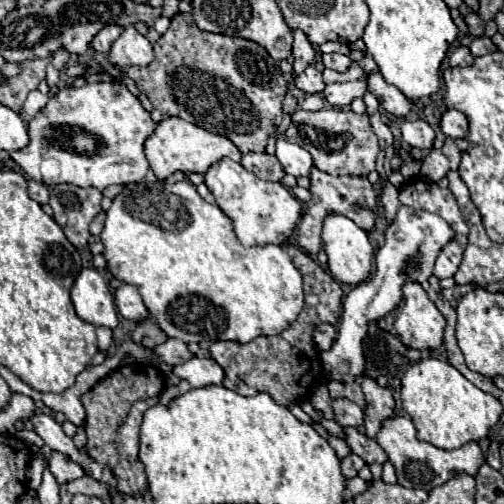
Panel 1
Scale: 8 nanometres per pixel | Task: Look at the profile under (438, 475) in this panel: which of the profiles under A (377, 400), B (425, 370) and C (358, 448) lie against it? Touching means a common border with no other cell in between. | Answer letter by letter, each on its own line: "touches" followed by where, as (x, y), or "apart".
A: touches (381, 425)
B: touches (436, 445)
C: touches (382, 448)

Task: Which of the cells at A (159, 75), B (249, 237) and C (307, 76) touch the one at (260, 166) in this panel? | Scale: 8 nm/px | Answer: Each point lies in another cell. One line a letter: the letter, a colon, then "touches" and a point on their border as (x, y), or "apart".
A: touches (254, 151)
B: touches (257, 175)
C: apart

